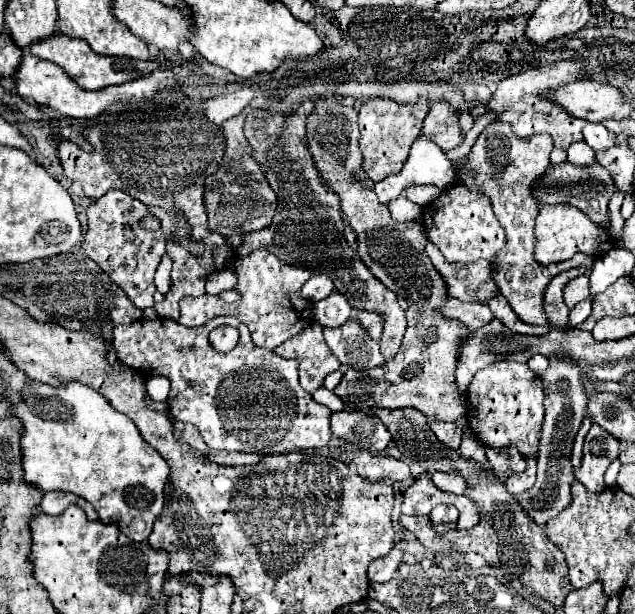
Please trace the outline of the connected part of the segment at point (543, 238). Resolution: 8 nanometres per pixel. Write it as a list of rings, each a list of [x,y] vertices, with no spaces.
[[[542,204],[538,216],[536,216],[536,260],[542,264],[552,264],[552,262],[564,262],[570,260],[576,252],[584,252],[588,256],[604,256],[608,250],[614,248],[612,238],[600,230],[584,212],[576,210],[570,204]]]

